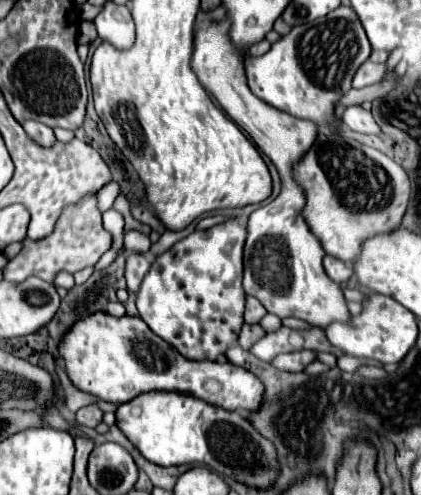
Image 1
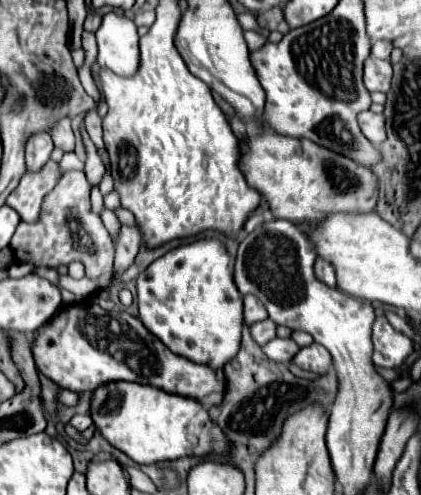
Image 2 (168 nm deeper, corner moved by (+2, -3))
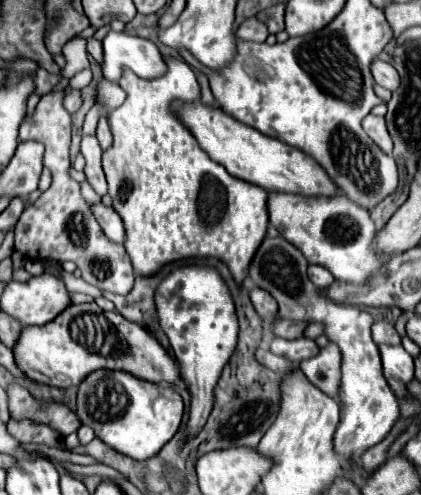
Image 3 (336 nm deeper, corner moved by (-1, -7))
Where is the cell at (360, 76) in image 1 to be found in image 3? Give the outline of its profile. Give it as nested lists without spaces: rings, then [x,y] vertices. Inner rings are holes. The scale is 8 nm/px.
[[[376,58],[370,68],[372,68],[372,76],[374,76],[378,86],[388,88],[390,92],[394,92],[400,86],[400,76],[398,76],[398,72],[396,72],[396,68],[392,64]]]

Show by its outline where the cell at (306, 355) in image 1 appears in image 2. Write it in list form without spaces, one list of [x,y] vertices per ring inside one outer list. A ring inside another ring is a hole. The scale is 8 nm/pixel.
[[[313,342],[311,346],[301,348],[301,350],[295,354],[293,362],[295,362],[299,368],[309,370],[309,372],[315,372],[315,374],[319,374],[319,376],[325,376],[325,374],[329,372],[329,368],[331,368],[331,358],[329,358],[327,348],[321,346],[321,344],[317,344],[317,342]]]

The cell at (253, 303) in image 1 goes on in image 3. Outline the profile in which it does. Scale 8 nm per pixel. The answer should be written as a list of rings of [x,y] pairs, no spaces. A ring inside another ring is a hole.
[[[252,288],[250,290],[250,300],[252,300],[256,312],[264,320],[272,320],[276,316],[276,302],[268,296],[268,292],[260,292],[260,288]]]

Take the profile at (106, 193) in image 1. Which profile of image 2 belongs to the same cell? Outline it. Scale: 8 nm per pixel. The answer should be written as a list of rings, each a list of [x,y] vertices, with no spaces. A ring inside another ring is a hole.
[[[81,124],[81,136],[83,136],[83,146],[85,146],[85,154],[87,154],[87,160],[85,160],[85,176],[91,184],[99,184],[101,182],[101,176],[103,176],[103,164],[101,164],[101,158],[97,154],[97,148],[93,146],[93,142],[89,140],[89,134],[85,132],[85,126]]]

